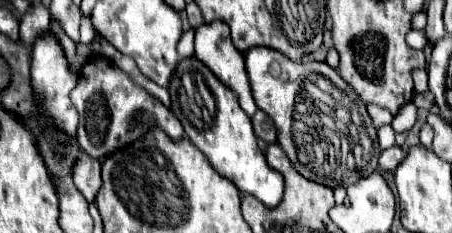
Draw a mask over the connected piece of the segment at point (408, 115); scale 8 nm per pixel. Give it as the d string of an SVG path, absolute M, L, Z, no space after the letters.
M409 102L394 117L392 127L395 132L406 132L414 126L416 120L417 108L412 102Z

